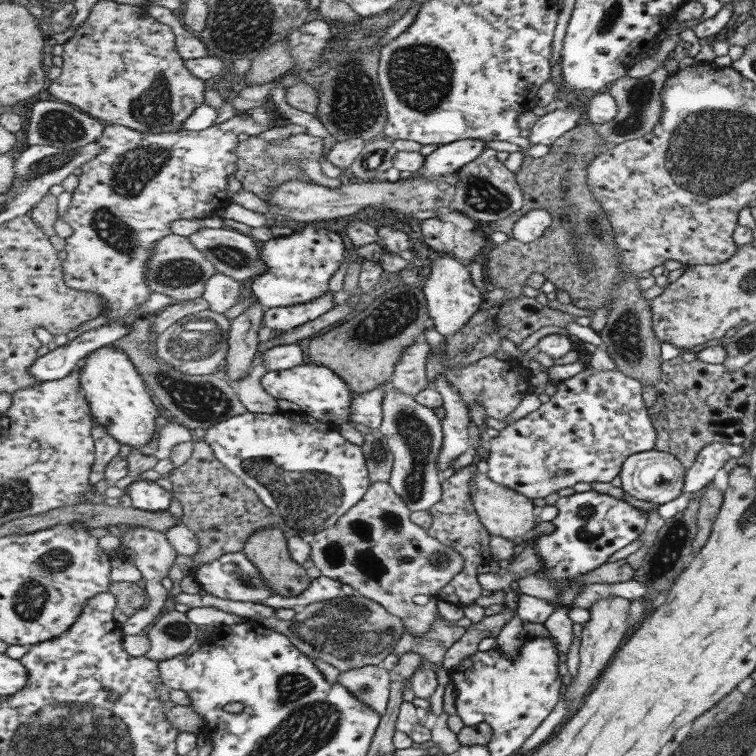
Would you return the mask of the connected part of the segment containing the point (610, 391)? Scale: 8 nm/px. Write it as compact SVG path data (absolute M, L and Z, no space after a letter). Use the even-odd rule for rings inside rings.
M586 367L575 376L558 381L556 385L557 391L547 403L489 440L491 457L486 470L496 482L533 499L546 498L561 488L573 488L577 482L610 483L619 475L626 458L656 446L655 427L643 401L644 386L638 378L632 378L618 369L592 370Z

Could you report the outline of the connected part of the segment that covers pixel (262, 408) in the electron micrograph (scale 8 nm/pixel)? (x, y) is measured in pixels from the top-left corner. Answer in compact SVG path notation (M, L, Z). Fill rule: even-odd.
M259 354L251 366L251 371L242 380L236 382L234 387L250 411L262 414L278 414L283 412L280 409L280 401L266 390L263 383L263 378L268 372L269 368L265 360Z

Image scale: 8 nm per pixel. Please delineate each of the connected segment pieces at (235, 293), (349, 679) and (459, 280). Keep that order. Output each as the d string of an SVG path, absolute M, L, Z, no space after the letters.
M216 273L207 283L205 298L211 304L211 310L225 316L226 312L240 304L242 297L247 296L249 288L236 277Z
M382 665L341 672L337 681L347 686L352 694L358 695L360 701L378 710L382 716L388 714L393 681L391 672Z
M441 253L432 263L432 272L424 286L434 328L446 336L455 336L467 328L467 322L476 317L484 298L474 282L471 268L462 259Z

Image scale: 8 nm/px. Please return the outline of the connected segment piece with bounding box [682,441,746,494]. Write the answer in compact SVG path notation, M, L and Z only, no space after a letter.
M712 442L704 446L696 455L694 464L686 469L682 493L694 493L705 488L716 476L716 471L724 466L730 458L743 456L744 445L722 444L722 442Z

